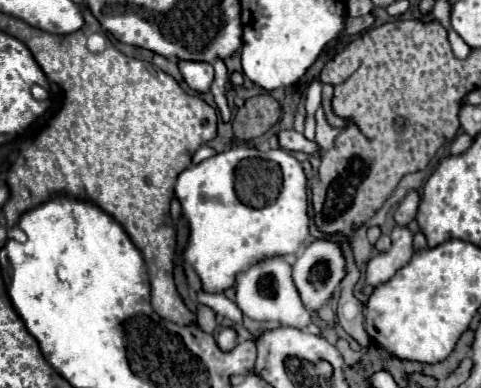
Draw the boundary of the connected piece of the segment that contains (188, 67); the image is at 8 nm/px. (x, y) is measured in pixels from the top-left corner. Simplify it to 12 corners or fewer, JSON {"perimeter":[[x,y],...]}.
{"perimeter":[[178,59],[188,87],[198,93],[210,91],[212,63]]}

